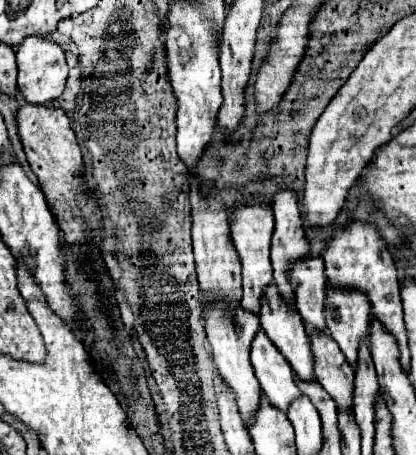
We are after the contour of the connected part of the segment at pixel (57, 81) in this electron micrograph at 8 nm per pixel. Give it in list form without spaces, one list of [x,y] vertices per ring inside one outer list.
[[[26,36],[26,40],[16,48],[18,62],[18,88],[30,104],[46,104],[56,100],[68,76],[68,66],[64,60],[64,50],[46,36]]]

